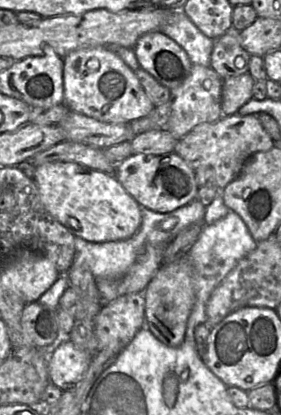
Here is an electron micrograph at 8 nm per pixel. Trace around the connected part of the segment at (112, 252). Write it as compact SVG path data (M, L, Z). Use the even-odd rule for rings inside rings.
M140 206L140 211L142 217L140 228L128 239L95 243L75 237L74 264L81 265L83 263L87 265L95 279L106 278L107 280L115 280L121 278L136 261L137 256L142 252L144 244L168 244L170 242L170 232L166 230L171 230L174 227L176 219L165 216L158 220L159 212L152 211L144 206ZM158 225L160 225L160 228L155 229Z

